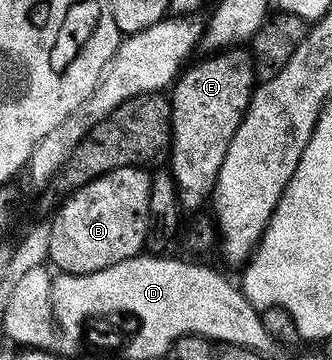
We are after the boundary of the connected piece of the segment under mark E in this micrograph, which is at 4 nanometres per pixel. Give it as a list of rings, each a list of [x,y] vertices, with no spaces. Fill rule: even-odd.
[[[241,46],[210,53],[199,63],[185,68],[168,91],[170,102],[170,145],[168,170],[178,192],[179,208],[194,211],[213,192],[241,119],[256,88],[256,64],[249,50]]]

